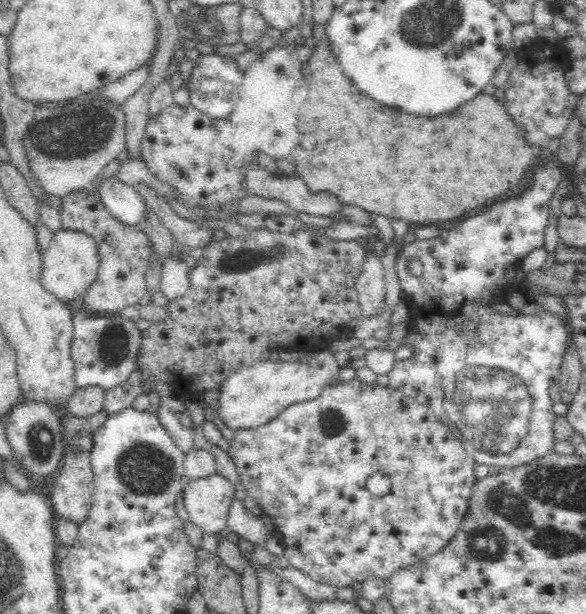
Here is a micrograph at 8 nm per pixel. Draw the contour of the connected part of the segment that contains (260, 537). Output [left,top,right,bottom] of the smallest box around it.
[227,497,270,547]

